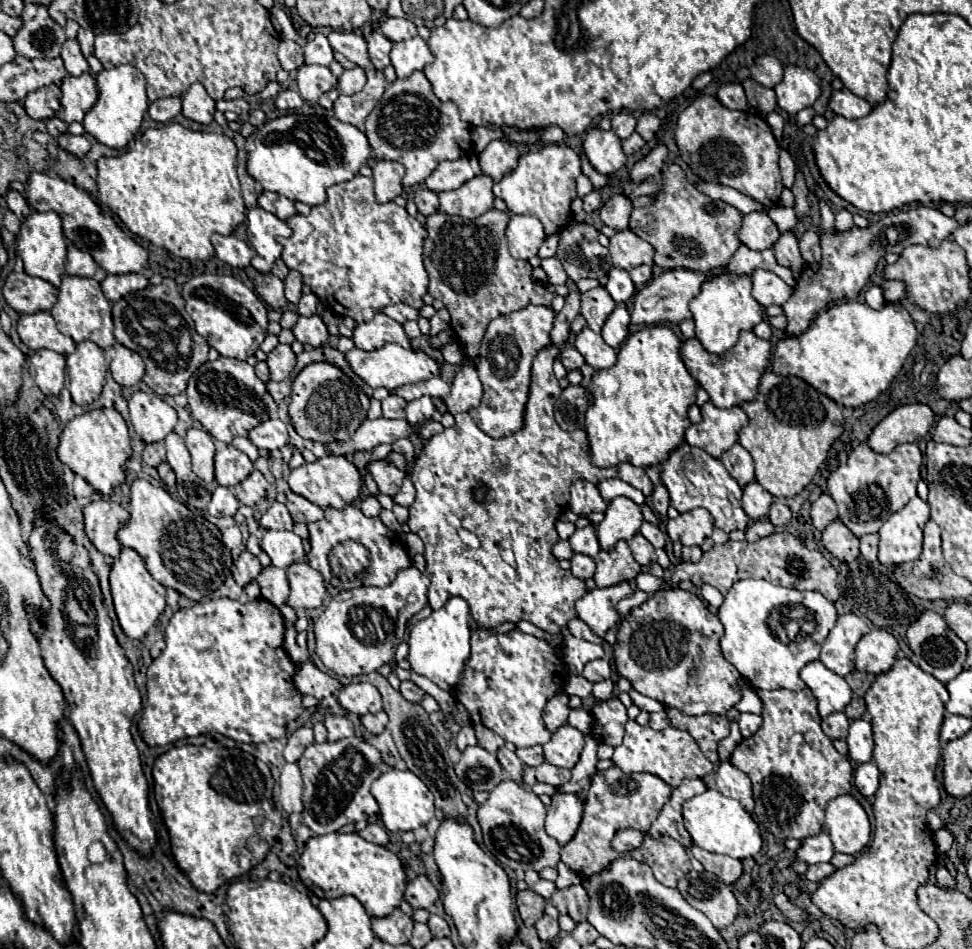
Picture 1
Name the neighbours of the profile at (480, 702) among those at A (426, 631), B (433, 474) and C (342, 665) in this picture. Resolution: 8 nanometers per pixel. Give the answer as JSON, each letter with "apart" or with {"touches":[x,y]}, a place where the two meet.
{"A":{"touches":[468,656]},"B":{"touches":[481,625]},"C":"apart"}

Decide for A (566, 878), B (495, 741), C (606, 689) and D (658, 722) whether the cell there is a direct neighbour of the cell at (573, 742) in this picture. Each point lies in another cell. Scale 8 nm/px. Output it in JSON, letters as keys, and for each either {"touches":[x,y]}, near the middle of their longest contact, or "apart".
{"A":"apart","B":"apart","C":"apart","D":"apart"}

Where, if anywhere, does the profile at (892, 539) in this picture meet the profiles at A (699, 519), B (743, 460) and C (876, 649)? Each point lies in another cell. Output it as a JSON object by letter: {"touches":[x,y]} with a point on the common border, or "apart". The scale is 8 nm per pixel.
{"A":"apart","B":"apart","C":"apart"}

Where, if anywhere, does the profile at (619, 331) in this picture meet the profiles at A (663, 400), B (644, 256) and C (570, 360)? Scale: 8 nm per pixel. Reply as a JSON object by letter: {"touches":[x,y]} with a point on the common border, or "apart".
{"A":{"touches":[623,343]},"B":"apart","C":"apart"}

